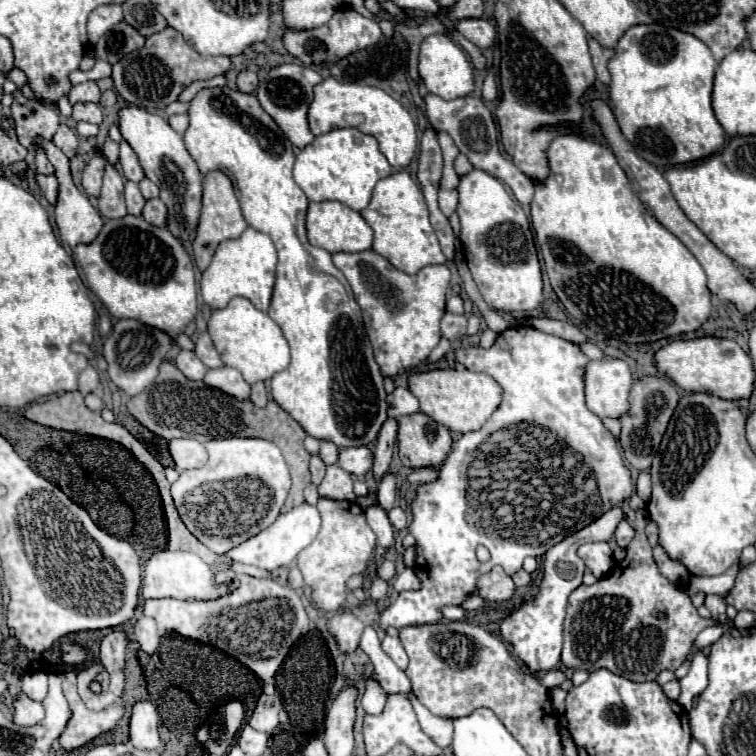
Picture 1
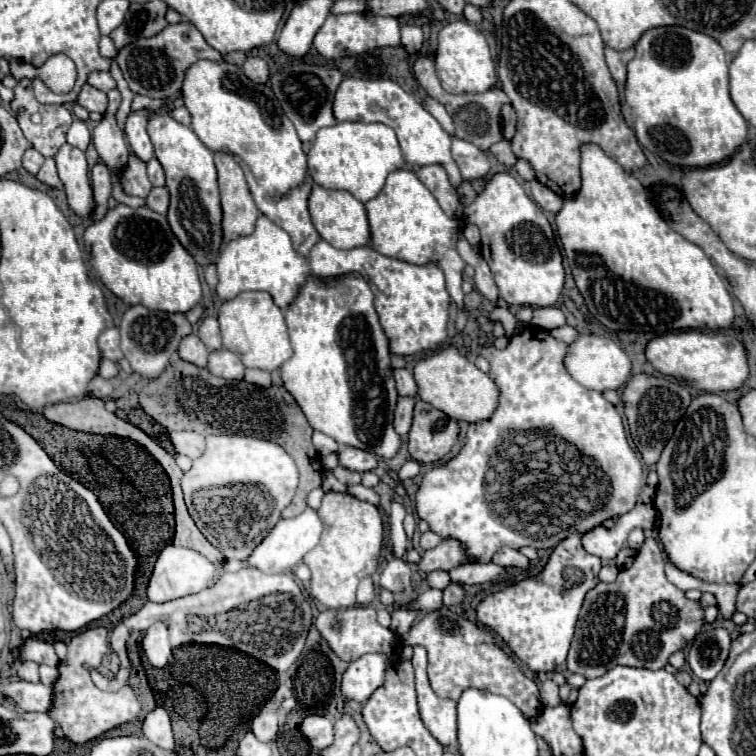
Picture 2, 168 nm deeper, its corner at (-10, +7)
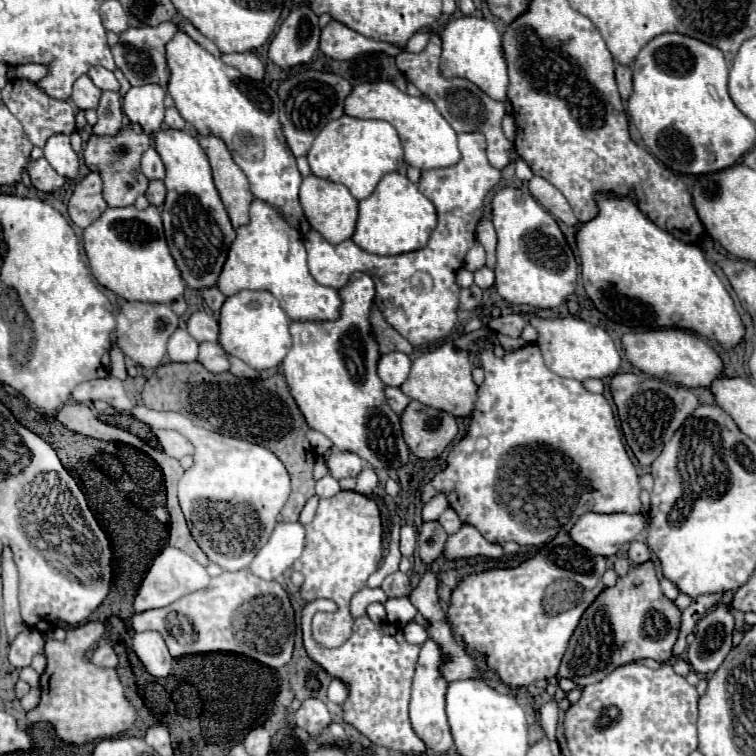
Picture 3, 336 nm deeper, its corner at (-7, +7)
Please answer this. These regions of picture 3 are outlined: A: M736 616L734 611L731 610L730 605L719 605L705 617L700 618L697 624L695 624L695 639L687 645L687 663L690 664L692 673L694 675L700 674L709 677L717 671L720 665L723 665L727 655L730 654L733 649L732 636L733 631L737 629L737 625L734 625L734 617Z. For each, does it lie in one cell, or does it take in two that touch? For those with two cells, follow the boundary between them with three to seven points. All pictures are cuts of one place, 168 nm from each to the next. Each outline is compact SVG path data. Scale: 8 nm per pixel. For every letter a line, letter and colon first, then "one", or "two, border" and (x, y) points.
A: one

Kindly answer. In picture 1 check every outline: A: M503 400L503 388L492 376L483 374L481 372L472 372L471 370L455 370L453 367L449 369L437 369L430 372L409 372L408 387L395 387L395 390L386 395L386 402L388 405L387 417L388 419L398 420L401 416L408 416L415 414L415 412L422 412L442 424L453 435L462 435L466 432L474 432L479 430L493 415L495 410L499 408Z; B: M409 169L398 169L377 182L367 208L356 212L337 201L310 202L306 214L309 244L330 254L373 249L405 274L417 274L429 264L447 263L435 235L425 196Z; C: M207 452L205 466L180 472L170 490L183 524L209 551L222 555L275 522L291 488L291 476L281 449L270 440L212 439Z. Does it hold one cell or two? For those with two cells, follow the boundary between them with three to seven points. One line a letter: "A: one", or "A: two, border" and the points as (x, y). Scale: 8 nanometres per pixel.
A: two, border (408, 387), (418, 401), (420, 410)
B: two, border (360, 212), (360, 215), (373, 232), (372, 248)
C: one

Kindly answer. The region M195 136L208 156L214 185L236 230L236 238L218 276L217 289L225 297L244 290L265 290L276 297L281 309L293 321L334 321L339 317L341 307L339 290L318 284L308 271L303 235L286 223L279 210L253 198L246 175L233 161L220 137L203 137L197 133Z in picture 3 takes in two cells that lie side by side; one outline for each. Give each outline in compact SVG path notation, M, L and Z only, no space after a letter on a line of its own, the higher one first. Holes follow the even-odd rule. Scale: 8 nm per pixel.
M197 133L195 136L208 156L214 185L221 197L232 227L236 230L238 227L248 225L253 195L250 192L246 175L233 161L230 150L220 137L214 135L203 137Z
M253 198L249 218L248 225L236 229L236 238L218 276L217 289L225 297L244 290L268 291L293 321L323 322L339 317L339 290L318 284L308 271L303 235L286 223L279 210L259 199Z

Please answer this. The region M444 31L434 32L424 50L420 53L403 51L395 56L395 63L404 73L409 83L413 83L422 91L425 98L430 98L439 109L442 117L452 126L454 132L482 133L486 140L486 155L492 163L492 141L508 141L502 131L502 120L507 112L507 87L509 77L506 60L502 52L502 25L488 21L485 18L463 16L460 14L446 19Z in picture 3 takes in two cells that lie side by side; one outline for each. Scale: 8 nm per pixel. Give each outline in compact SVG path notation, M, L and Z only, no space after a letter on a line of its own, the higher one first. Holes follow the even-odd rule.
M460 14L446 19L444 31L439 31L442 42L440 72L445 79L460 77L468 79L486 95L498 101L507 100L509 77L502 52L502 25L485 18Z
M434 32L424 50L420 53L403 51L395 56L395 63L404 73L409 83L413 83L422 91L425 98L430 98L432 103L439 109L442 117L452 126L454 132L460 133L482 133L486 140L486 155L488 162L492 163L492 141L508 141L502 131L502 120L507 112L507 103L492 99L476 87L474 83L460 77L445 79L440 72L440 56L442 51L441 37Z

